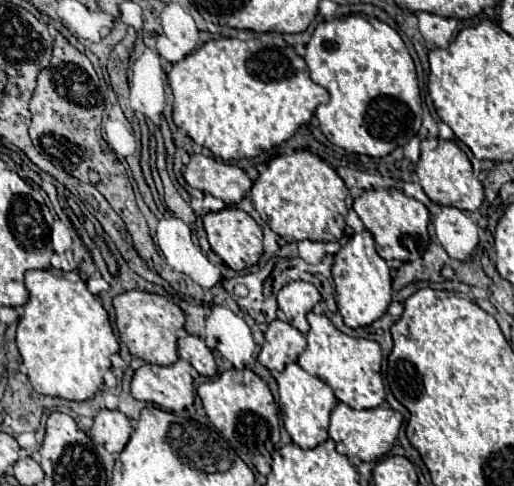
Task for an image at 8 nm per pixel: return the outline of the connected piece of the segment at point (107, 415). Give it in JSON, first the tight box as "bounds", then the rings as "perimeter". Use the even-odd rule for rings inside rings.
{"bounds":[91,408,133,454],"perimeter":[[[103,408],[95,416],[95,422],[93,422],[93,428],[91,428],[91,436],[95,440],[103,442],[103,446],[111,454],[121,452],[125,448],[131,432],[133,432],[131,420],[123,412],[107,410],[107,408]]]}

